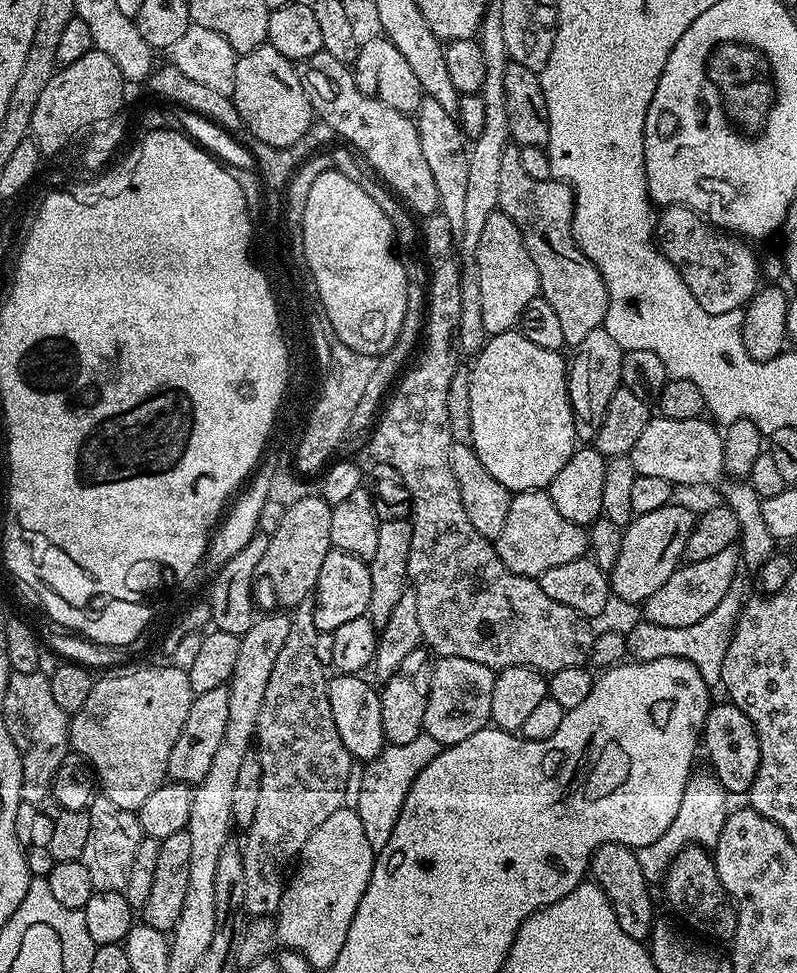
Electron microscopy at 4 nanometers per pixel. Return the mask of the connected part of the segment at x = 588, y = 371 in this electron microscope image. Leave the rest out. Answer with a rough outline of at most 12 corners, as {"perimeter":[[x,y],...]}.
{"perimeter":[[604,327],[575,348],[568,397],[580,442],[595,441],[622,387],[625,349]]}

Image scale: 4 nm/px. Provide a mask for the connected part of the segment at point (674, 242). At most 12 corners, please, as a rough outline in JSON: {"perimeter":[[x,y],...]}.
{"perimeter":[[674,204],[654,240],[710,314],[739,312],[762,264],[747,239]]}

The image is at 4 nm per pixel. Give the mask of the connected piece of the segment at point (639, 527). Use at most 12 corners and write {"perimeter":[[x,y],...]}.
{"perimeter":[[679,502],[633,515],[610,573],[640,606],[682,563],[697,519]]}

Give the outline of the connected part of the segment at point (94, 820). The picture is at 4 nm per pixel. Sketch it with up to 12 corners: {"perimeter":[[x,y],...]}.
{"perimeter":[[102,794],[82,859],[97,892],[123,892],[140,817]]}

